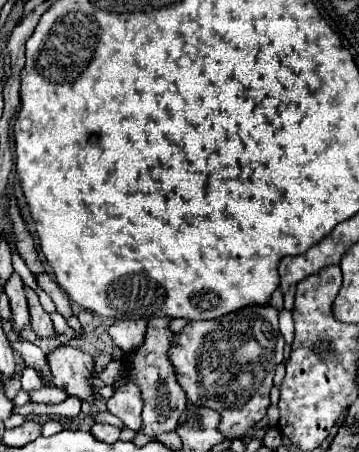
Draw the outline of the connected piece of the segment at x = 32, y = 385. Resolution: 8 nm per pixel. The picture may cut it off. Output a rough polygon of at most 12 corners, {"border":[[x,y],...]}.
{"border":[[25,367],[21,387],[26,392],[43,387],[40,376]]}

